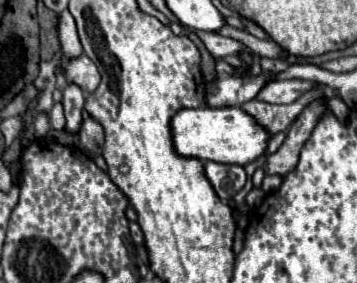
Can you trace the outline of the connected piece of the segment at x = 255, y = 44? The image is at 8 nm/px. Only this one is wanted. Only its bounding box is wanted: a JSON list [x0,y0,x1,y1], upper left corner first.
[218,26,286,58]

